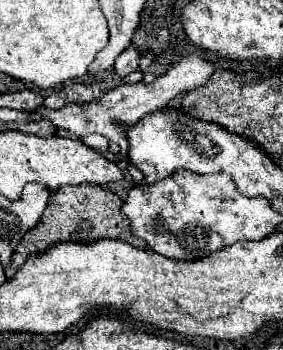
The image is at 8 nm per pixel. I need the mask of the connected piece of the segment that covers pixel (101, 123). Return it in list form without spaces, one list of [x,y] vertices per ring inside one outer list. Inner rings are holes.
[[[185,56],[179,64],[175,64],[167,74],[159,76],[153,84],[145,86],[143,82],[137,82],[137,84],[121,84],[113,90],[109,90],[101,100],[97,102],[87,102],[87,104],[69,104],[61,110],[45,110],[43,106],[37,108],[37,112],[51,120],[57,128],[65,128],[69,132],[73,132],[77,138],[83,138],[83,136],[89,136],[89,134],[101,134],[105,136],[109,142],[115,142],[121,146],[121,150],[127,150],[129,148],[129,142],[127,142],[127,132],[123,130],[123,124],[135,124],[139,118],[143,118],[145,114],[149,112],[155,112],[159,108],[163,108],[169,100],[173,100],[175,96],[179,94],[185,94],[193,88],[199,88],[203,86],[211,72],[215,70],[215,64],[207,62],[205,58],[201,56]]]

